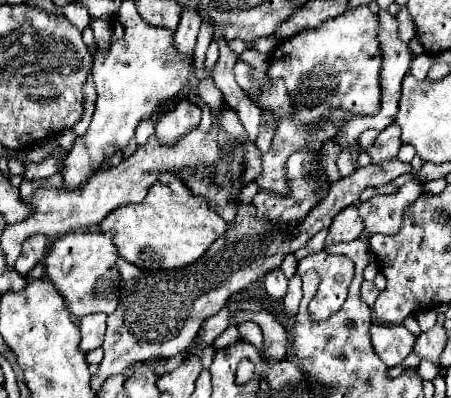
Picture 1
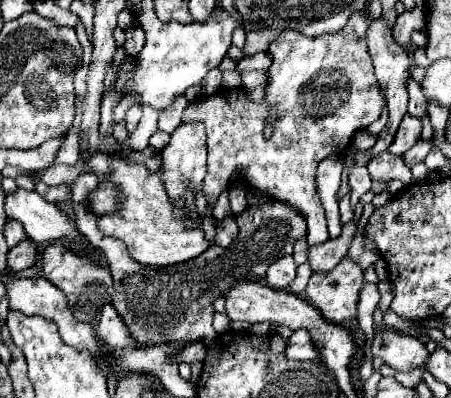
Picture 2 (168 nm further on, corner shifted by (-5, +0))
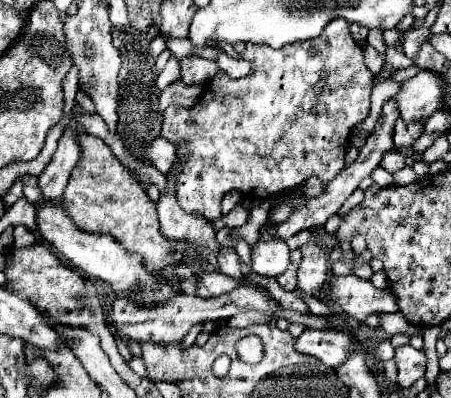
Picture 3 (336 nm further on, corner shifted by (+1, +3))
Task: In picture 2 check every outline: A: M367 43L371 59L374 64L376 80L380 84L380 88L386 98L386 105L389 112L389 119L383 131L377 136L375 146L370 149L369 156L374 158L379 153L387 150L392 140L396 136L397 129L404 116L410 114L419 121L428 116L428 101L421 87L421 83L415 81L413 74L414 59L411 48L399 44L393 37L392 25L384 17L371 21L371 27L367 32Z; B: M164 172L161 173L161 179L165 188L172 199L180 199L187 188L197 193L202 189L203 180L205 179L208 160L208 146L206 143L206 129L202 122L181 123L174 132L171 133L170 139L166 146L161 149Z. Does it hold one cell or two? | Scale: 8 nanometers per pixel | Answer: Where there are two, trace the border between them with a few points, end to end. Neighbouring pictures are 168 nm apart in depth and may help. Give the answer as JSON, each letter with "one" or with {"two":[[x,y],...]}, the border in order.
{"A":{"two":[[411,75],[406,81],[408,113]]},"B":"one"}

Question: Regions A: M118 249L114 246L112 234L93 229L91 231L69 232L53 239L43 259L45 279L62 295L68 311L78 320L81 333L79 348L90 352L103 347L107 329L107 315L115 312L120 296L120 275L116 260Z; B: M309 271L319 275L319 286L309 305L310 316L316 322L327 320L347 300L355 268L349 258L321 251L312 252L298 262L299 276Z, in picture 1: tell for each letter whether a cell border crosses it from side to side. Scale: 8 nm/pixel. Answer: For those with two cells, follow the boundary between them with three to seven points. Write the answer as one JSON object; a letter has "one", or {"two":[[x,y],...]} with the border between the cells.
{"A":{"two":[[106,315],[103,312],[89,313],[78,320]]},"B":"one"}

